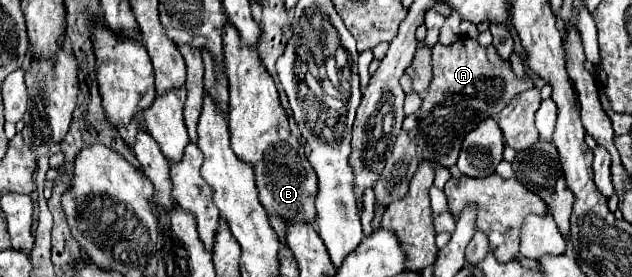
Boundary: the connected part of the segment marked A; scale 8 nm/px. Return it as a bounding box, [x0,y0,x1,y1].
[414,37,532,169]

